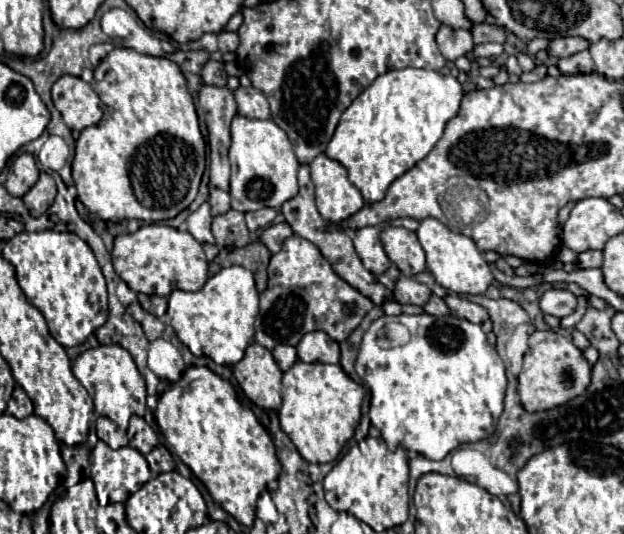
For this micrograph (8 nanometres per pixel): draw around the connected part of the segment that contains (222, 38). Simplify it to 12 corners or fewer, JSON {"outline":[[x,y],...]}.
{"outline":[[224,30],[218,34],[220,52],[234,52],[238,34]]}

